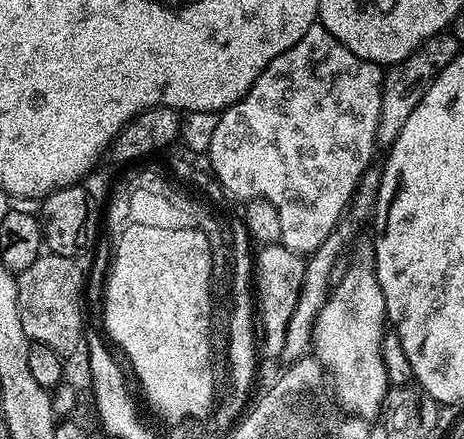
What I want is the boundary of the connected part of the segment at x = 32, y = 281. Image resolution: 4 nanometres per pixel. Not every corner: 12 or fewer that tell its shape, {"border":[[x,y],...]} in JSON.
{"border":[[41,254],[16,276],[29,341],[86,343],[79,259]]}

